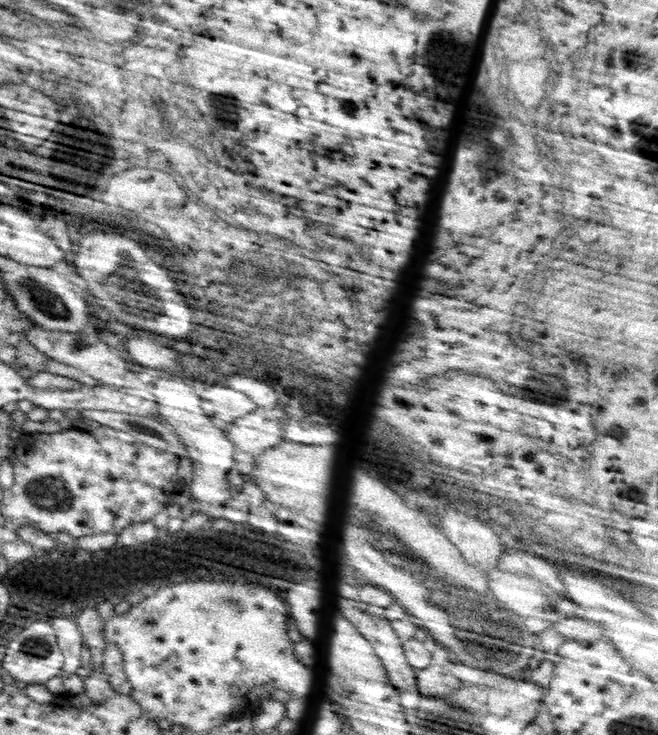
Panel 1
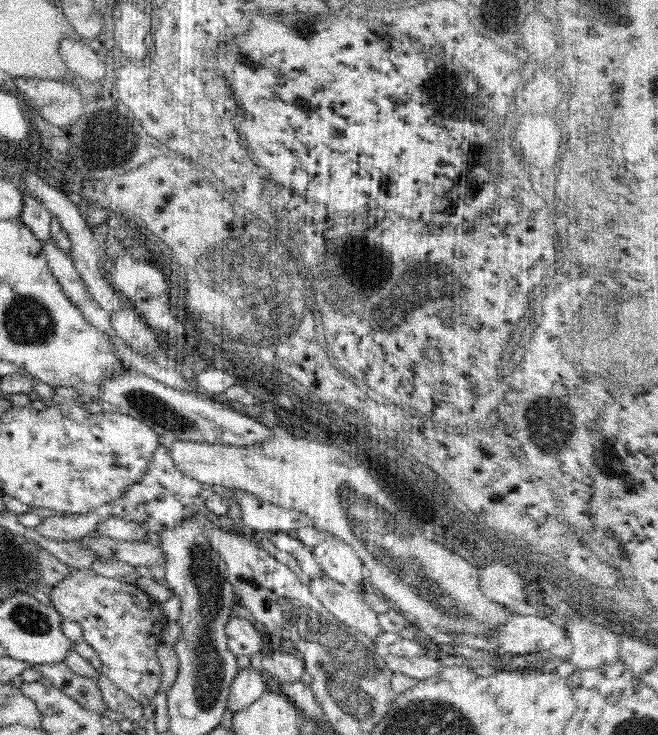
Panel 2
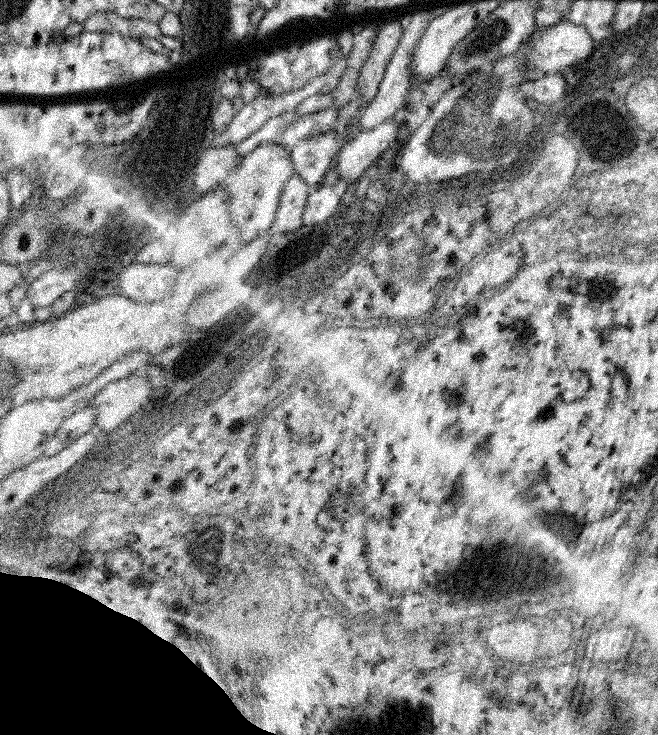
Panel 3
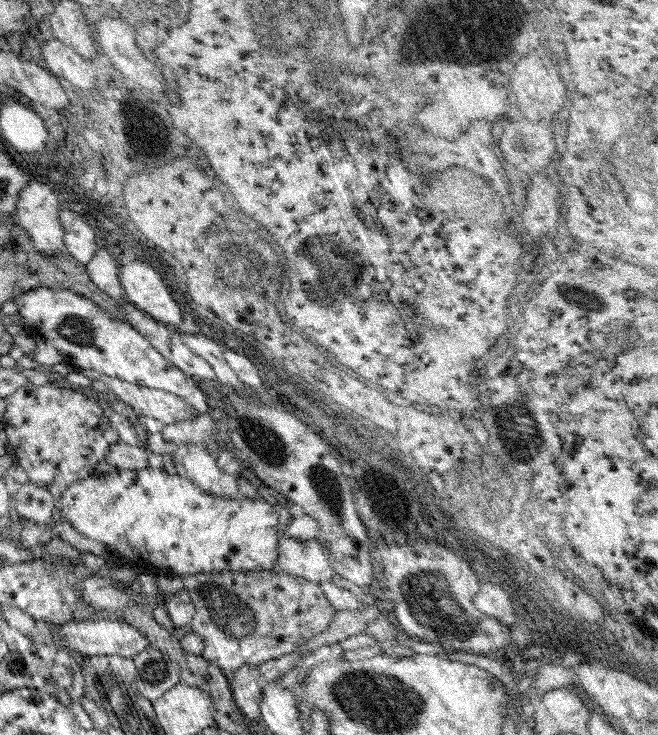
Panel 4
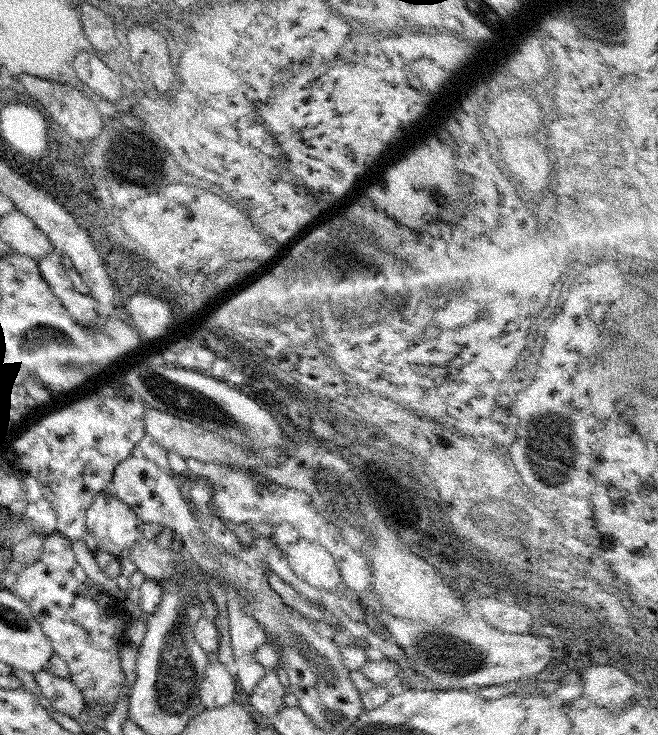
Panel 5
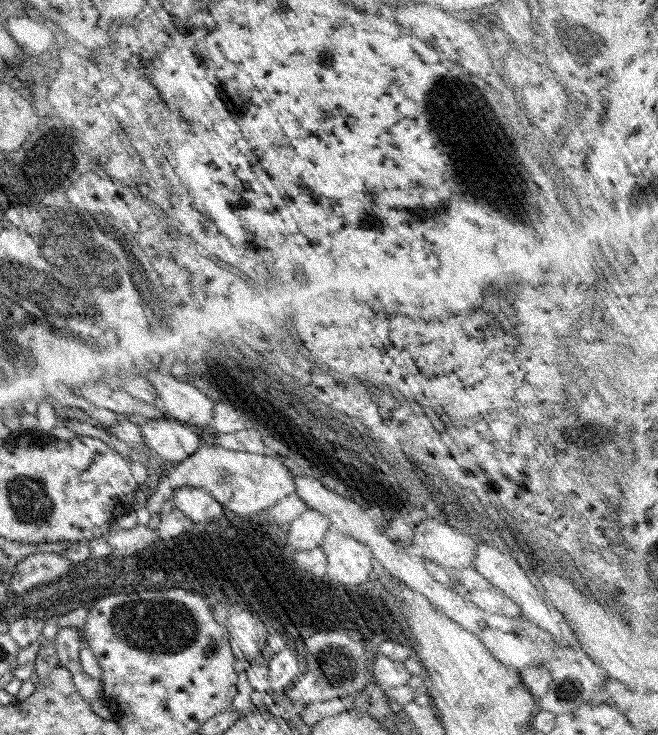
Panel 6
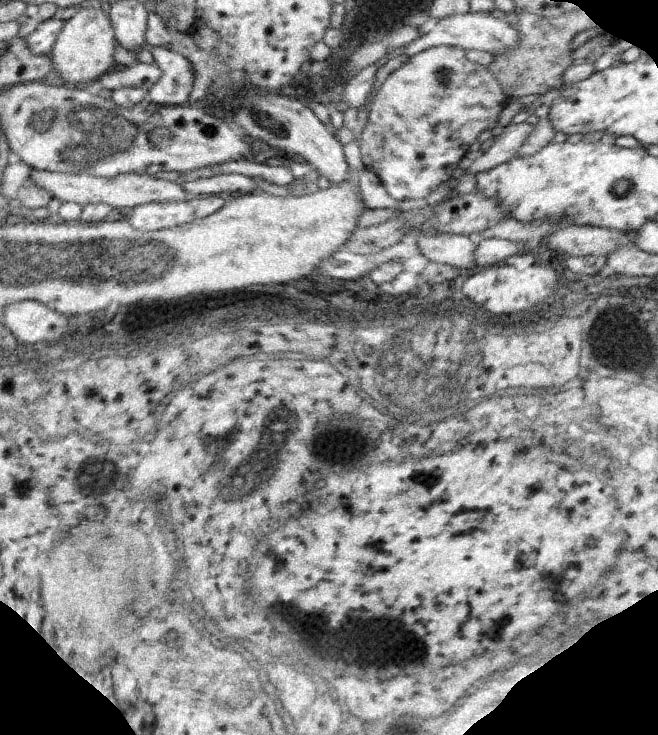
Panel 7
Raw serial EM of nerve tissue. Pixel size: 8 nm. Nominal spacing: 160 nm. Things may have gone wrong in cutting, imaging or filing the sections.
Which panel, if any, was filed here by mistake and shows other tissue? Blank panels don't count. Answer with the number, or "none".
none

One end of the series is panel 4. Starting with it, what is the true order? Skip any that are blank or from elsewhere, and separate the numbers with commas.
4, 5, 2, 7, 1, 3, 6

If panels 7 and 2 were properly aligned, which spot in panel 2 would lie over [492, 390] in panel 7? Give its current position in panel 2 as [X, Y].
[226, 217]

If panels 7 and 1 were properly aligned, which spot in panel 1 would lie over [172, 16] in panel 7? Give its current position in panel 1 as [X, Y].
[237, 715]

